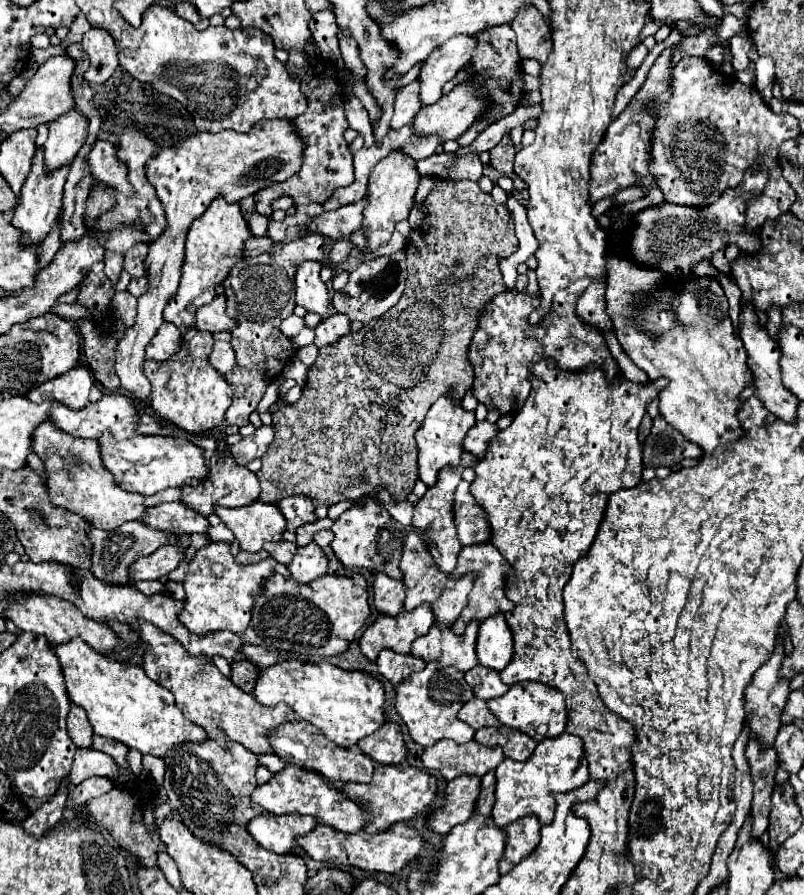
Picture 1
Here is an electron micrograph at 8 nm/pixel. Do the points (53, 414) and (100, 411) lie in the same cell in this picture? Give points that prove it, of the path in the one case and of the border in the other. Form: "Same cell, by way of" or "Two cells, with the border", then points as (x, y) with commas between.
Same cell, by way of (79, 415)

